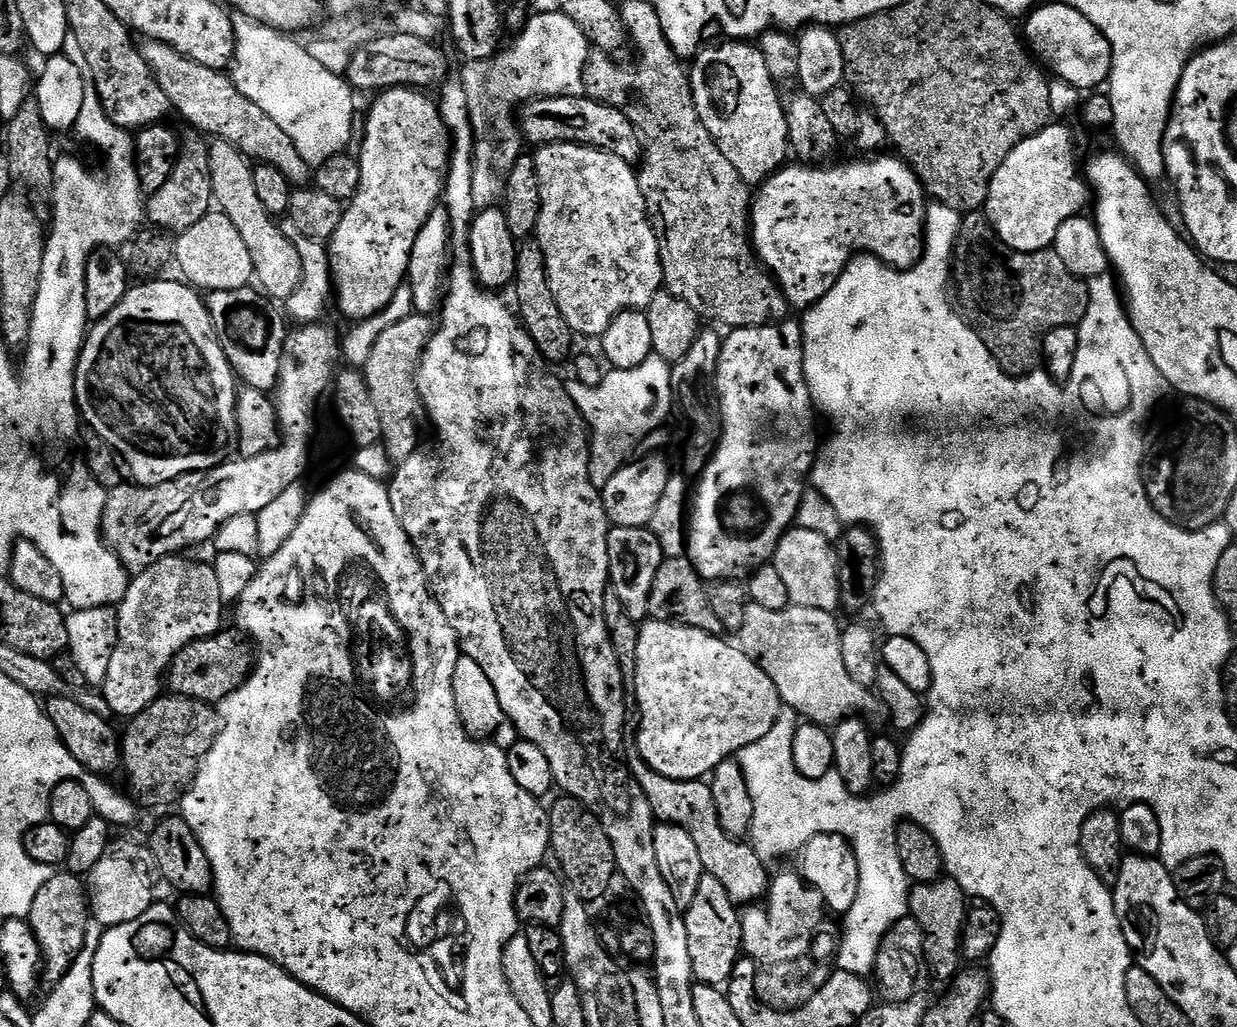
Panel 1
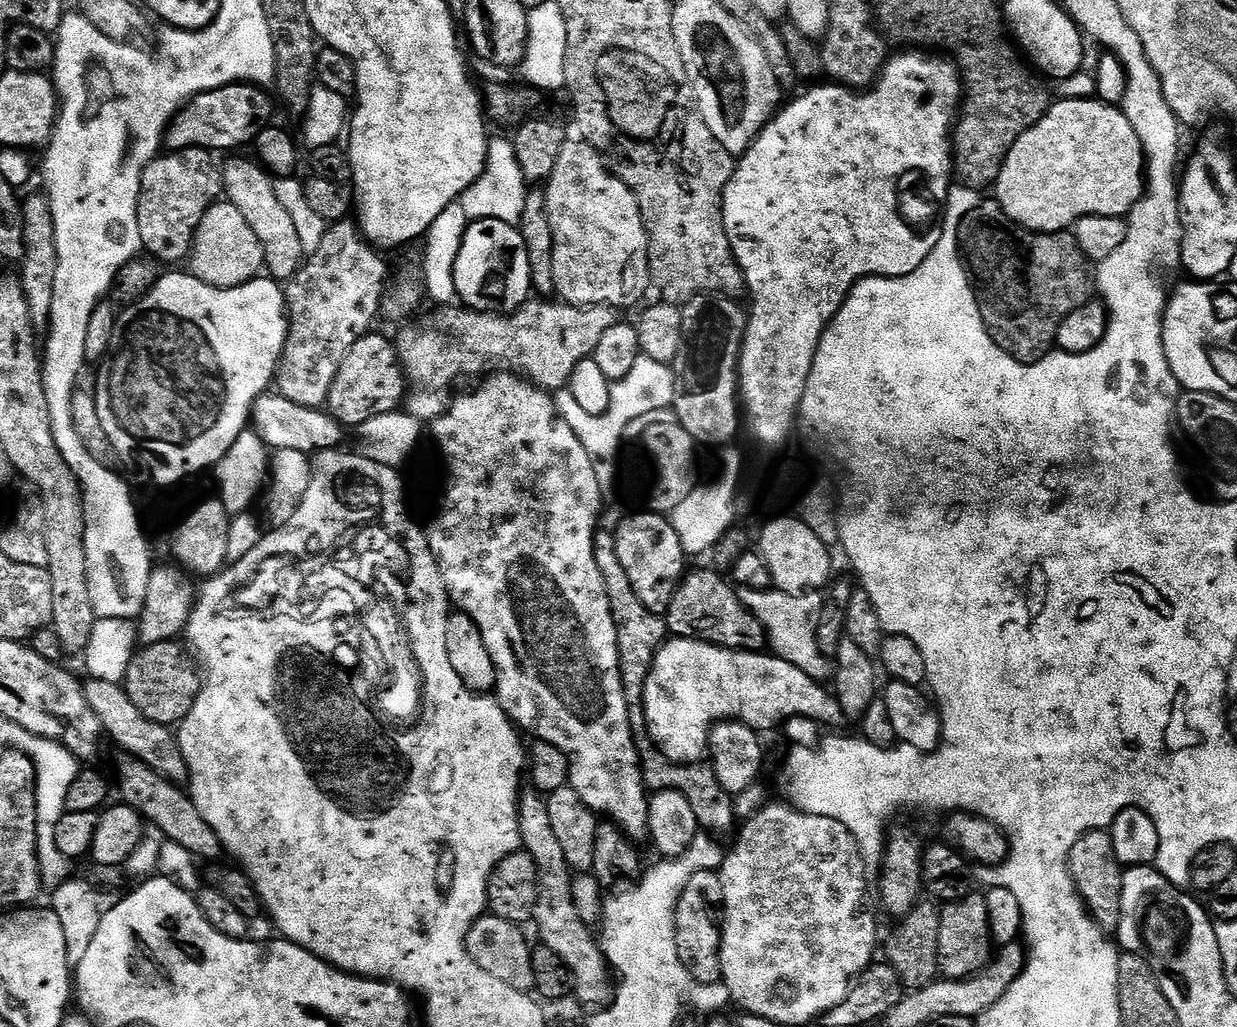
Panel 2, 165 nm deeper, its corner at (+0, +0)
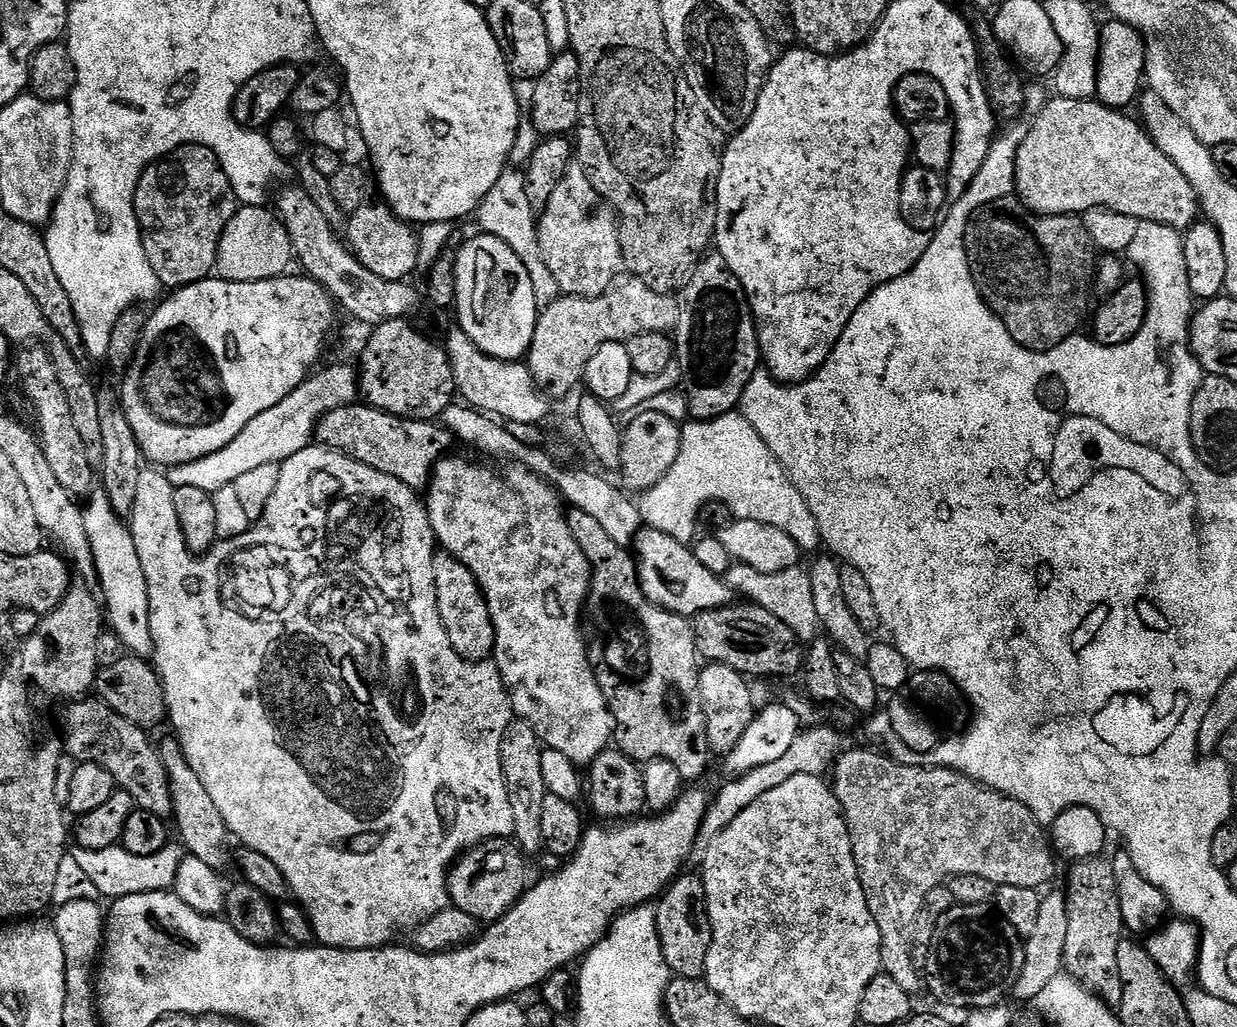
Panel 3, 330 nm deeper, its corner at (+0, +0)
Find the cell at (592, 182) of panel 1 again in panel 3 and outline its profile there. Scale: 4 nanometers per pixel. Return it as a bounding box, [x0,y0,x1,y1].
[538,166,625,296]

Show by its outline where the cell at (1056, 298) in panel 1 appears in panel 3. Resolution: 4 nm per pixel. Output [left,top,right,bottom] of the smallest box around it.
[964,195,1098,352]

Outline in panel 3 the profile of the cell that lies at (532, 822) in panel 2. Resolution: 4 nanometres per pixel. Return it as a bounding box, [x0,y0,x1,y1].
[500,719,550,854]

